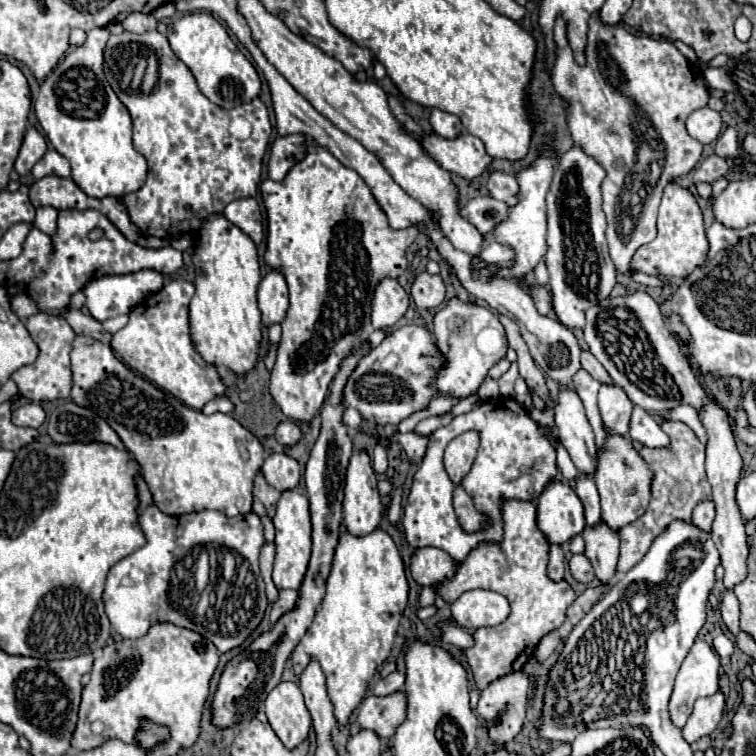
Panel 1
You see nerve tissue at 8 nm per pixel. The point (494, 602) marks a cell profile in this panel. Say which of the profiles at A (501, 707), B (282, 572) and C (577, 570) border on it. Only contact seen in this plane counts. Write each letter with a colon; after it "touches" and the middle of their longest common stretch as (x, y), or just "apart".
A: apart
B: apart
C: apart

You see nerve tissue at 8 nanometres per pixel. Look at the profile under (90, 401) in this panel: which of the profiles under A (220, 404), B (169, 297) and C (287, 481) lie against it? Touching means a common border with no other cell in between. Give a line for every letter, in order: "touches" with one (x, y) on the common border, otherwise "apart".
A: touches (216, 411)
B: touches (150, 381)
C: touches (262, 463)

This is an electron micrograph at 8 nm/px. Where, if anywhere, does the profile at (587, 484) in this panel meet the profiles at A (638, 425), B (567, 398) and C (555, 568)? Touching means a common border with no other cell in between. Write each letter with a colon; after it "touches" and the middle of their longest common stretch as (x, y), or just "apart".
A: apart
B: touches (586, 473)
C: apart

